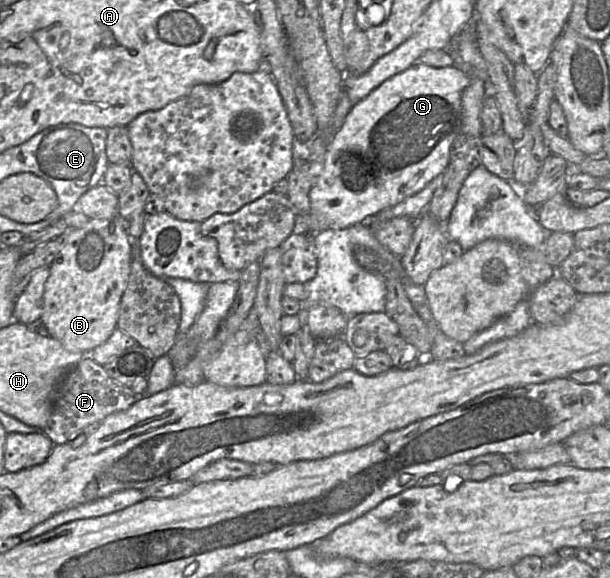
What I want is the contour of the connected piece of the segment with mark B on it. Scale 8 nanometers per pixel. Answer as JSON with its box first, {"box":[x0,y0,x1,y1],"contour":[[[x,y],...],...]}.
{"box":[40,215,132,355],"contour":[[[120,215],[114,220],[90,219],[88,223],[82,228],[68,229],[67,233],[65,234],[64,246],[50,265],[50,276],[45,283],[40,322],[44,324],[48,330],[49,336],[58,340],[68,351],[81,353],[84,355],[88,355],[95,347],[107,341],[114,330],[117,328],[121,299],[128,285],[131,272],[131,260],[132,247],[131,238],[128,234],[128,221]]]}

